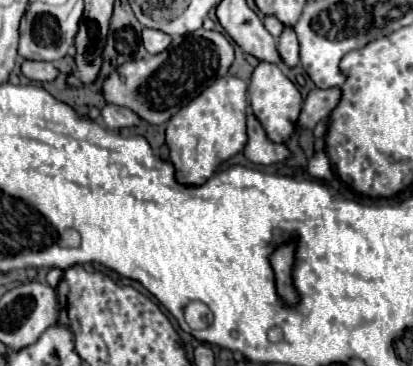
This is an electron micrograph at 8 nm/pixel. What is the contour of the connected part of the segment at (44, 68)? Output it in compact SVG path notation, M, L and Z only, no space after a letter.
M23 60L21 72L29 80L37 80L37 82L53 82L59 76L59 70L53 64L49 64L49 62L33 62L33 60Z

